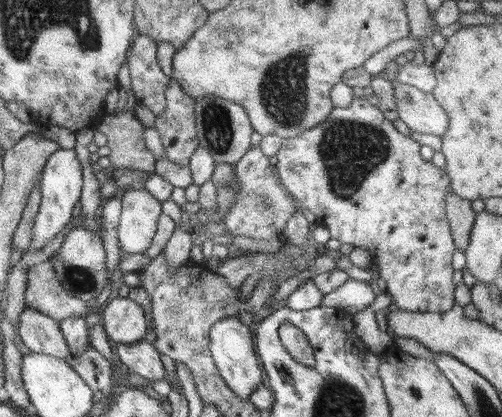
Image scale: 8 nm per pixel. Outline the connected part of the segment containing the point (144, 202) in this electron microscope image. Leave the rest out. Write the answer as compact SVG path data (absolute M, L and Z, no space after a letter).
M130 189L121 197L122 209L117 238L127 254L145 252L157 231L162 213L159 200L147 190Z

